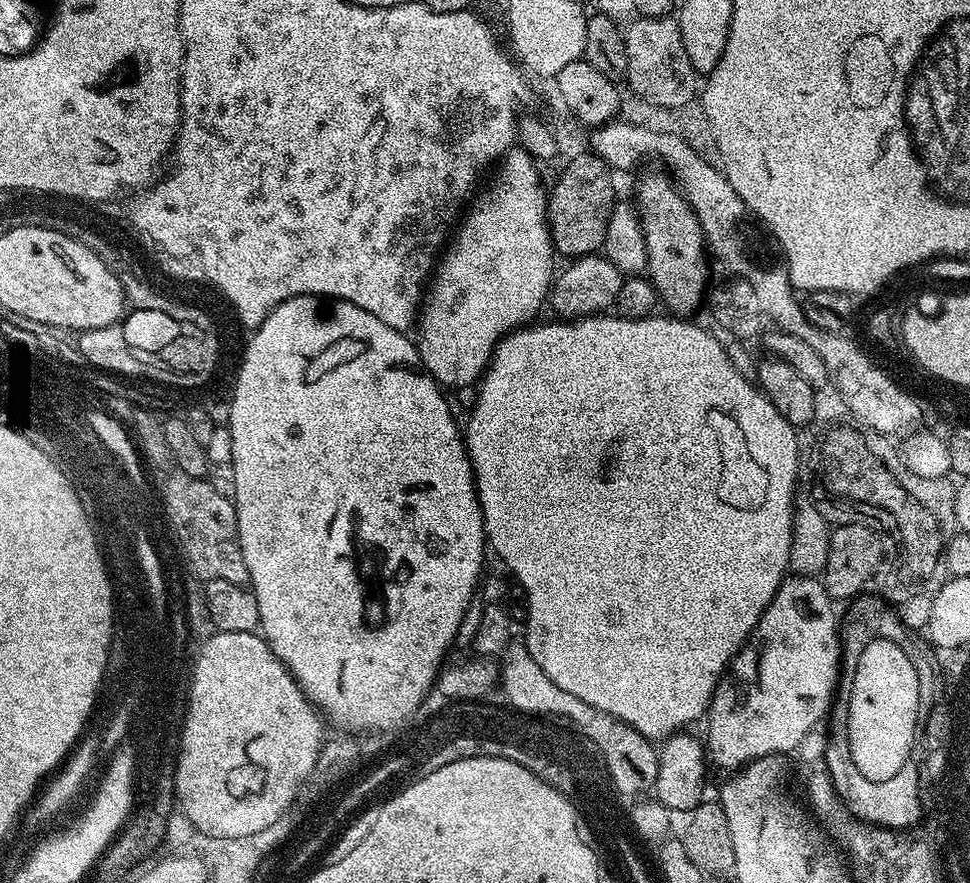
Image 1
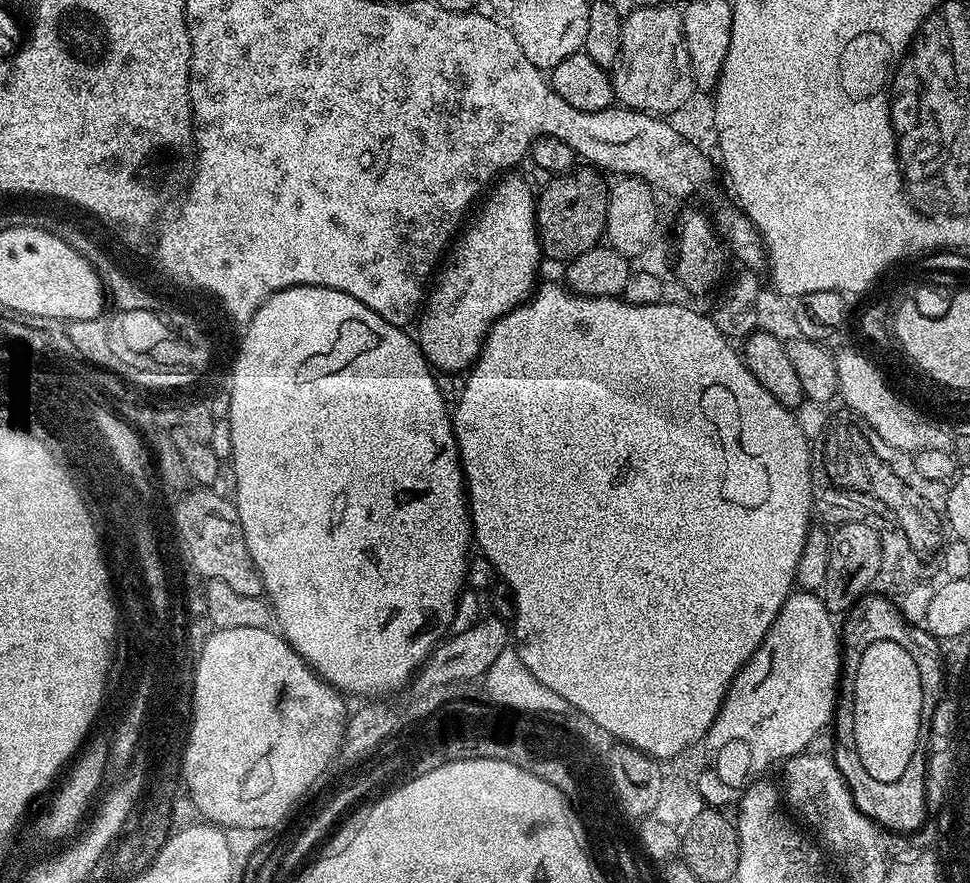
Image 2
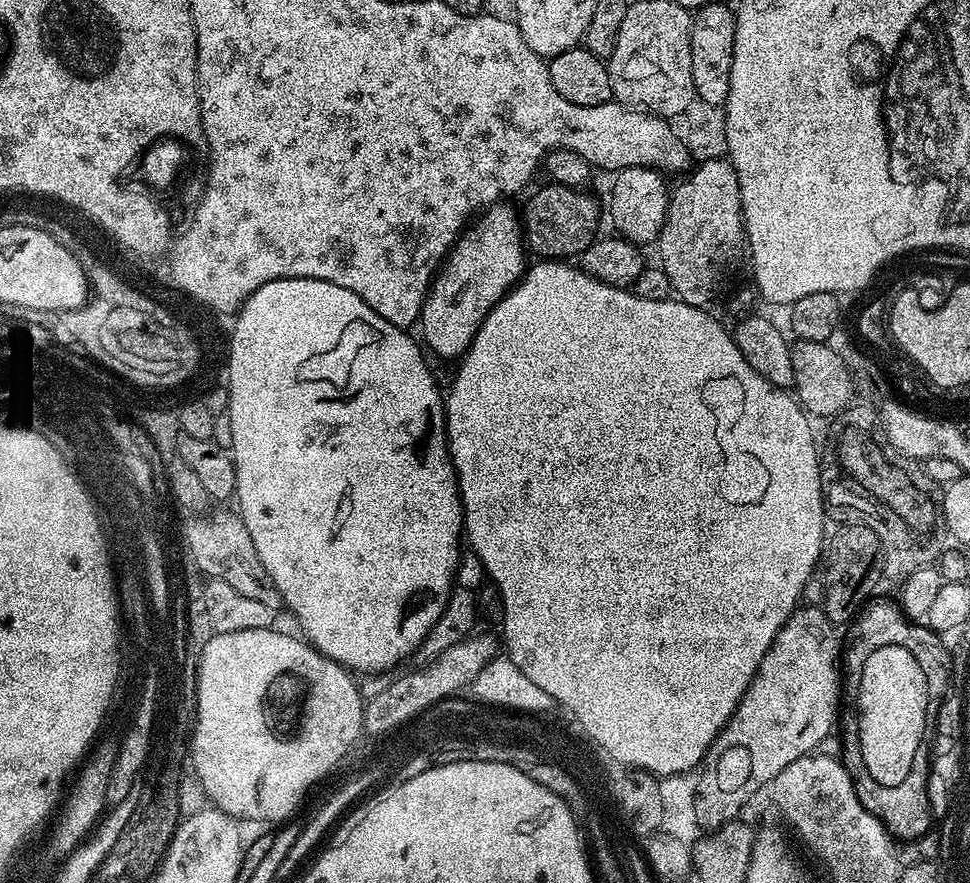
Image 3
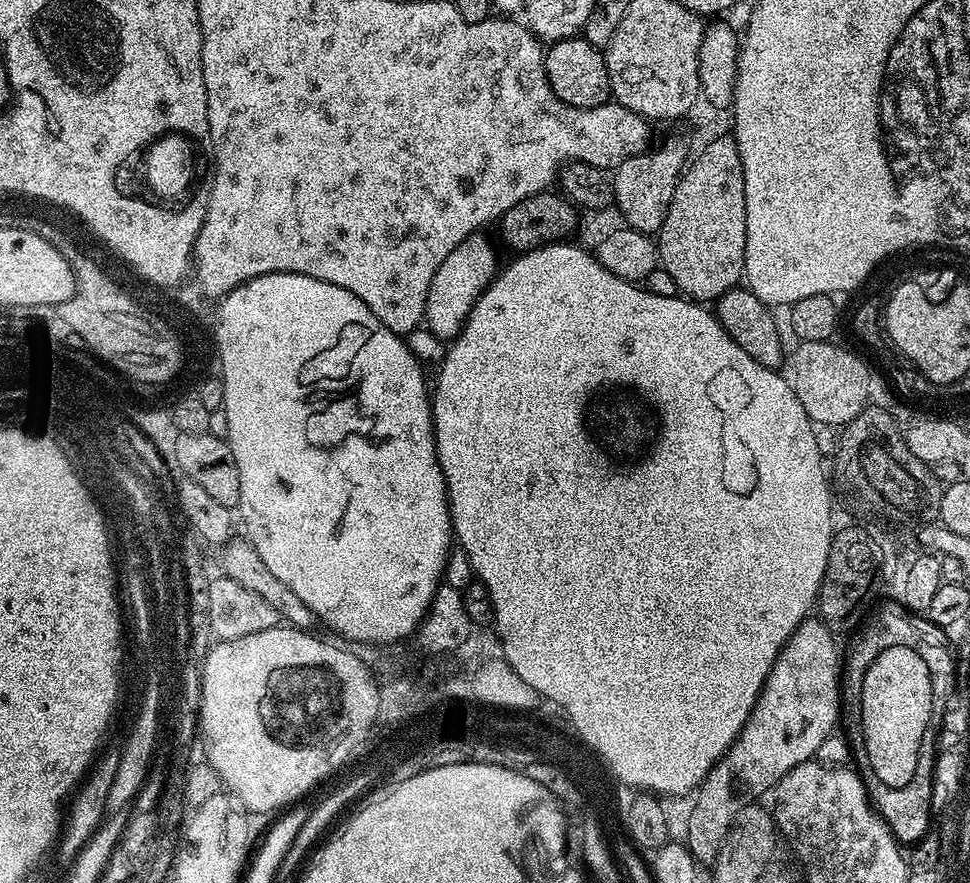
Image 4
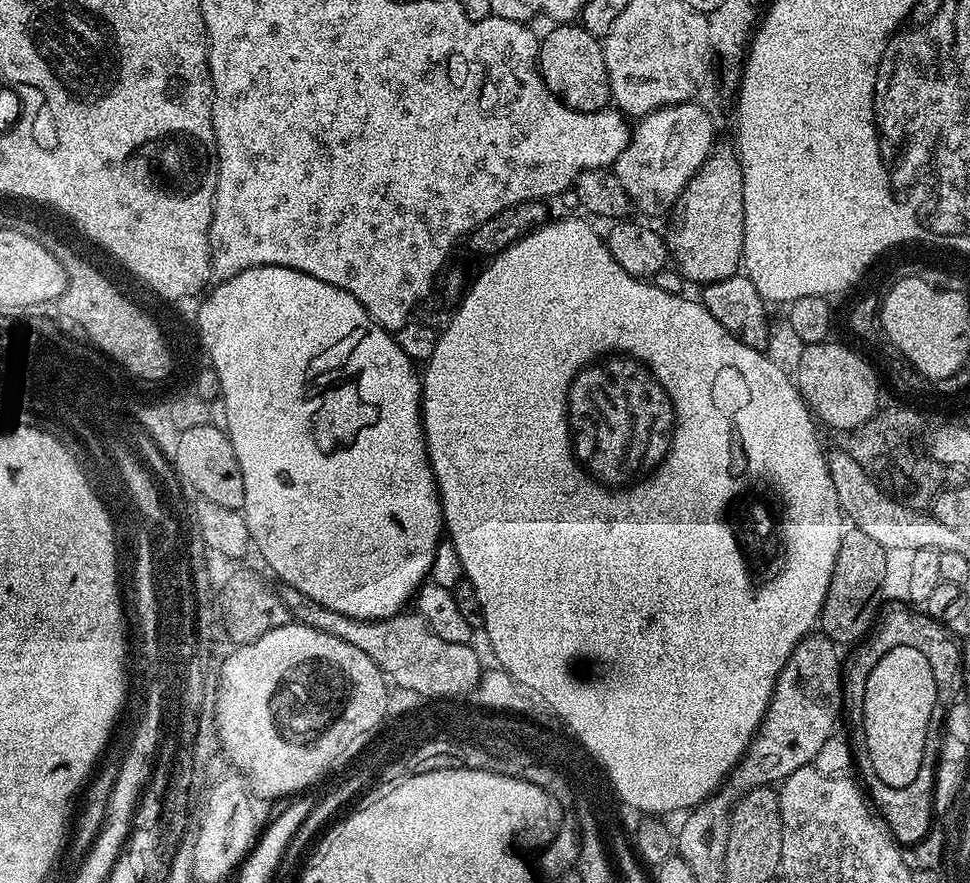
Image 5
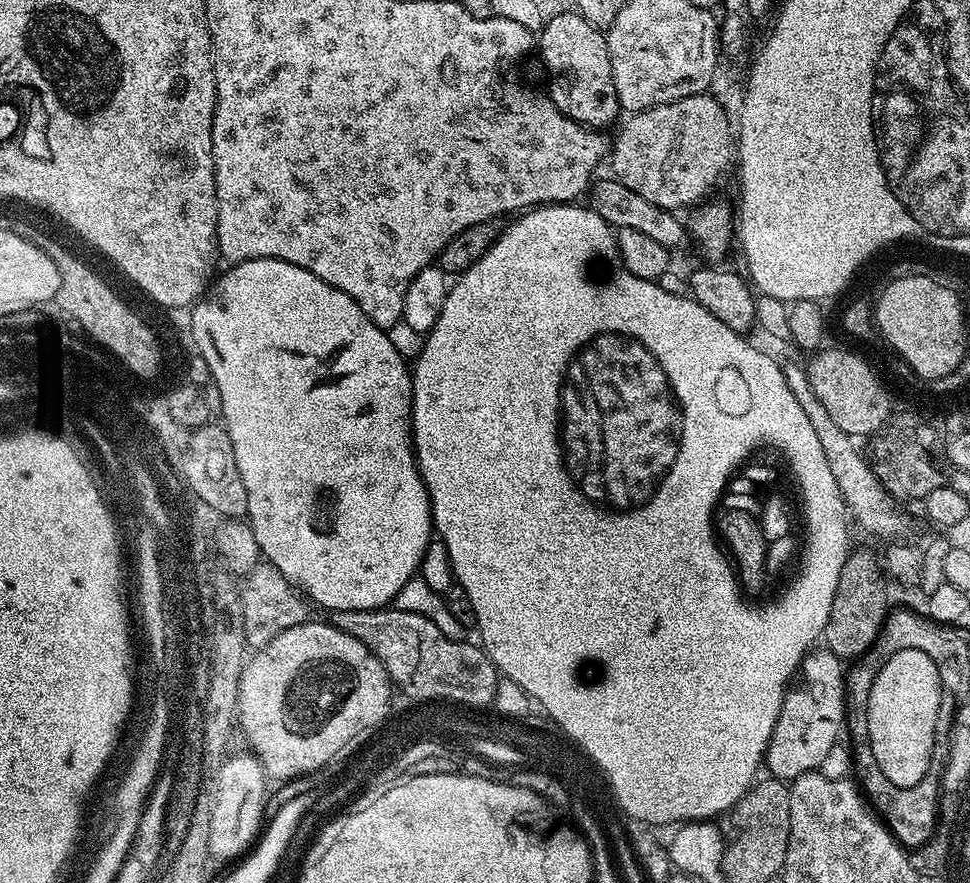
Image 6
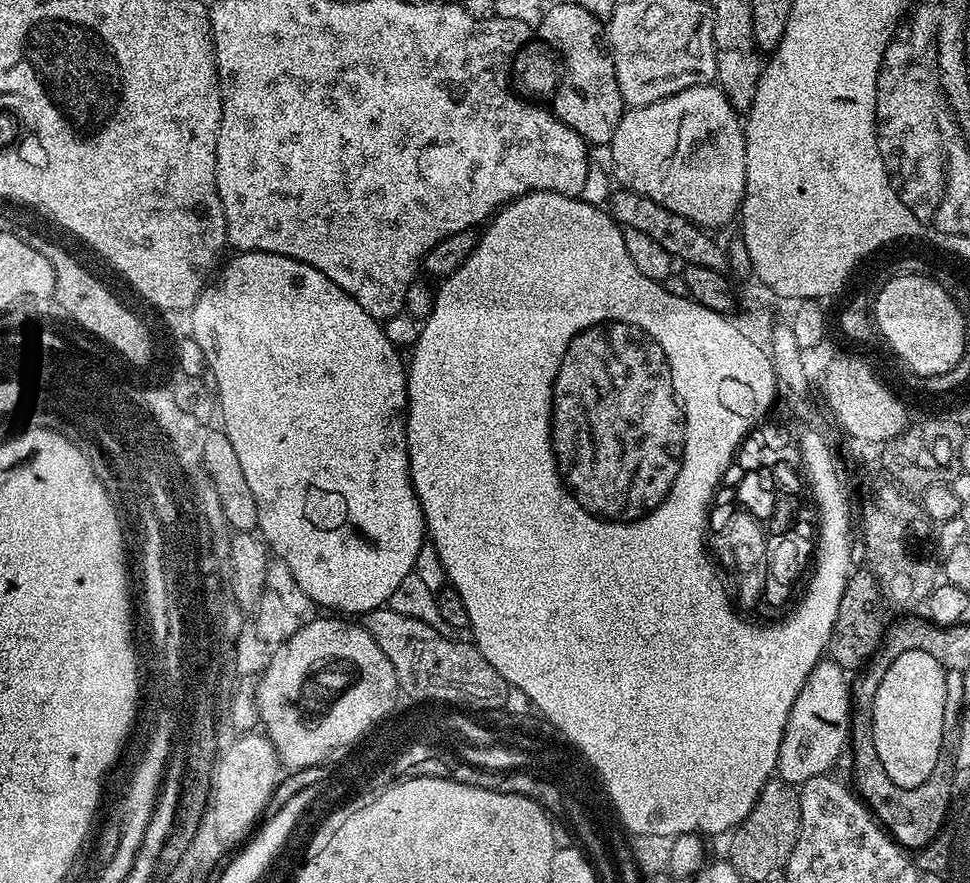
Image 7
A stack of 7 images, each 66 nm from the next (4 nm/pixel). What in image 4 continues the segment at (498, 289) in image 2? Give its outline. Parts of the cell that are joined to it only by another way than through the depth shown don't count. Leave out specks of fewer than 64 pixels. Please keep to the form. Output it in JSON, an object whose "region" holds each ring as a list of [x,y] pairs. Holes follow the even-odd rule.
{"region":[[[484,234],[470,235],[458,246],[454,246],[454,250],[446,254],[446,262],[442,262],[442,266],[438,266],[434,273],[434,282],[430,282],[424,311],[426,327],[440,341],[448,342],[455,338],[463,328],[474,302],[488,289],[497,271],[496,248]]]}

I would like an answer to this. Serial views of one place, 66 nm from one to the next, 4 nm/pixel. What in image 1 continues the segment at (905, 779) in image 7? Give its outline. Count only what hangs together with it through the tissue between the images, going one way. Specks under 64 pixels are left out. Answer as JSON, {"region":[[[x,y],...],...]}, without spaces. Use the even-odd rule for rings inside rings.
{"region":[[[872,640],[864,647],[858,658],[858,666],[854,670],[853,690],[849,702],[849,746],[853,758],[853,766],[870,782],[886,782],[886,778],[894,778],[898,770],[913,759],[912,747],[918,736],[918,681],[913,663],[903,654],[903,647],[888,640]]]}

